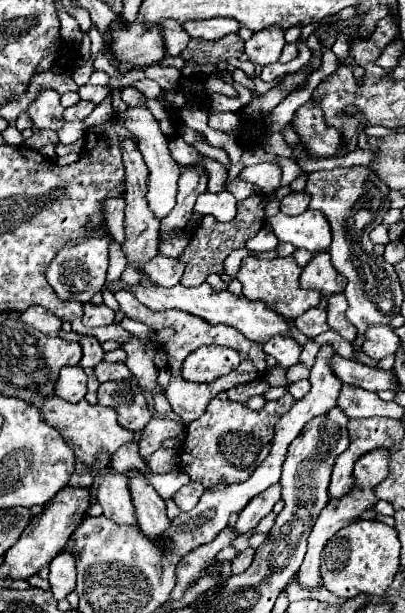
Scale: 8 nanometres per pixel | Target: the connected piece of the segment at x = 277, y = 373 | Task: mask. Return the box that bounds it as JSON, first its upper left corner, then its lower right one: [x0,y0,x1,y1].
[266,366,289,387]

